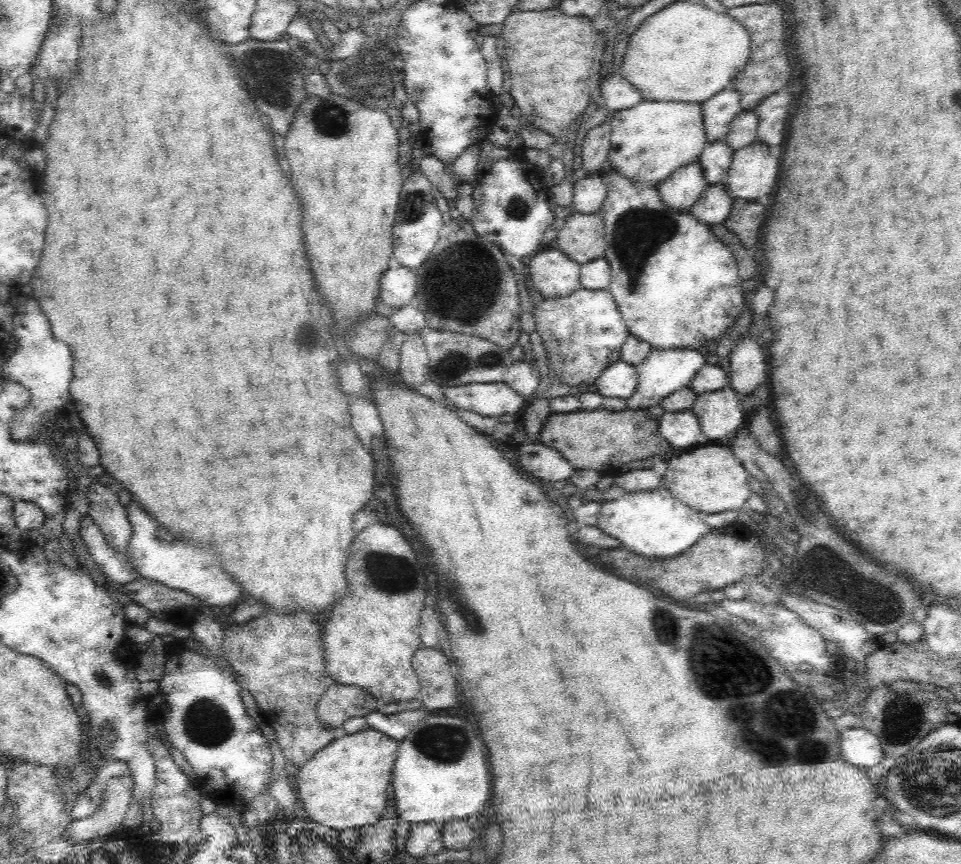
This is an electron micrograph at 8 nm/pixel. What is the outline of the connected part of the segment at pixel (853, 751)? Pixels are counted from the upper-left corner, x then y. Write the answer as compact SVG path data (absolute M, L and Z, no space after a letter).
M849 728L840 733L841 755L846 762L869 769L882 762L884 751L880 739L865 728Z

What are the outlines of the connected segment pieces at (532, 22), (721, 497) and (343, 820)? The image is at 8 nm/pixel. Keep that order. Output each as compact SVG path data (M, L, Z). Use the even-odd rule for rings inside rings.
M551 6L542 11L515 11L504 20L501 34L505 40L504 55L510 66L512 88L510 94L516 100L516 106L522 110L519 116L522 124L535 124L547 134L563 141L562 135L570 129L574 120L584 112L590 94L586 92L588 74L592 70L592 62L599 55L598 33L592 27L588 16L568 16L558 6Z
M700 446L692 452L671 455L667 463L663 482L670 494L698 512L716 514L736 510L742 508L746 500L752 496L753 492L748 482L749 473L743 464L737 461L729 446Z
M369 727L352 734L338 735L330 744L316 752L298 769L296 791L299 802L308 812L308 820L342 831L376 824L386 808L388 788L397 759L399 742Z

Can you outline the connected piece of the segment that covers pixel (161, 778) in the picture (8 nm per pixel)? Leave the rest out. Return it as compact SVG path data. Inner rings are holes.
M150 736L147 743L156 765L156 786L151 796L156 842L174 846L182 844L200 832L200 820L205 816L200 810L200 792L174 763L168 748L160 742L160 738Z

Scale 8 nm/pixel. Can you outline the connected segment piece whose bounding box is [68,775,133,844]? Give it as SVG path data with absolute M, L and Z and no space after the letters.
M131 775L117 776L107 782L102 804L90 818L72 820L68 835L74 844L90 842L93 838L108 841L126 834L122 821L133 800L133 778Z

